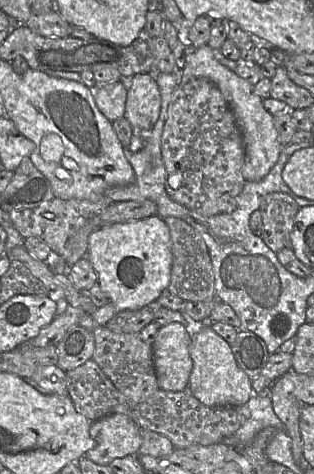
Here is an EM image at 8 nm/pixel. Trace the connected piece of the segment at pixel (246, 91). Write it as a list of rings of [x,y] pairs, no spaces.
[[[208,44],[196,48],[187,57],[185,67],[181,71],[179,85],[197,77],[212,81],[219,88],[235,115],[244,144],[243,178],[246,182],[262,180],[277,163],[283,148],[279,142],[274,116],[264,108],[263,99],[256,93],[254,85],[219,63],[215,57],[215,50]]]

